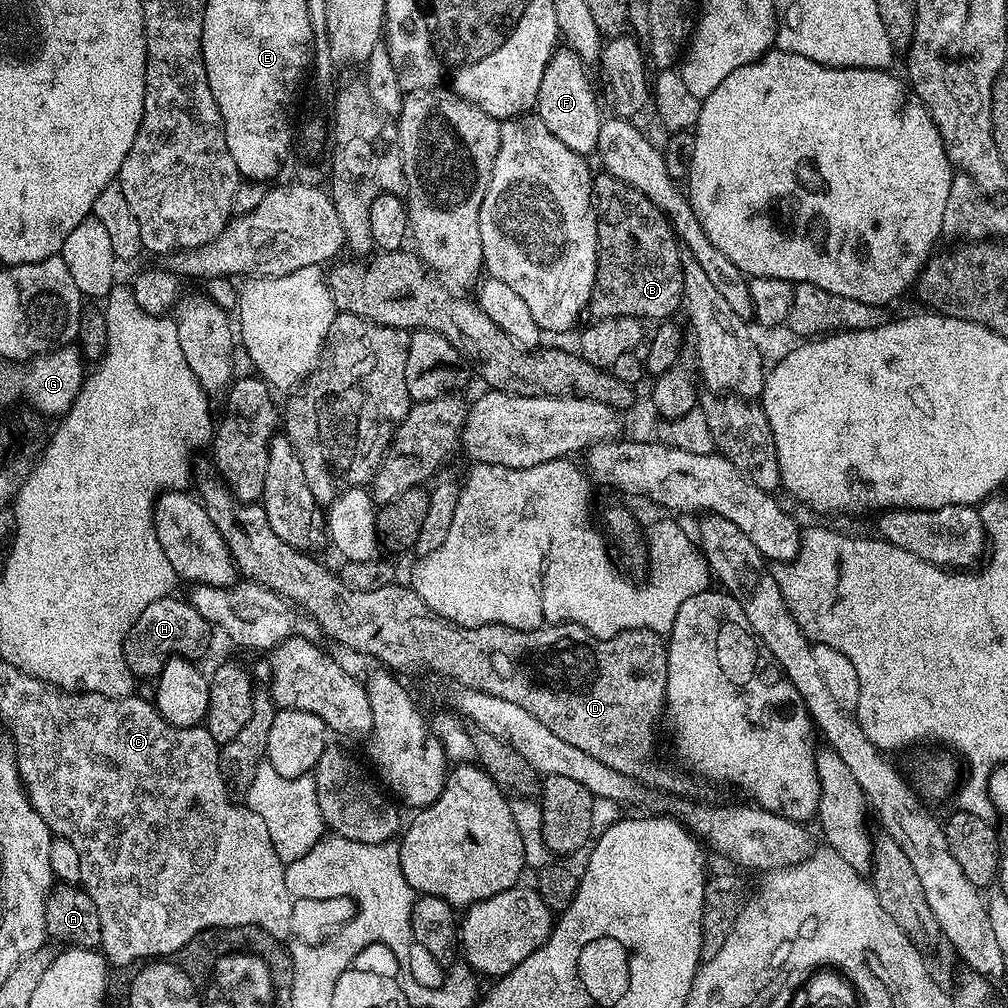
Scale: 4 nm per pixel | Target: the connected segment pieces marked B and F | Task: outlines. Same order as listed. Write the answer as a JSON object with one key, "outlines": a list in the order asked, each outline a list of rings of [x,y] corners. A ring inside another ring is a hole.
{"outlines":[[[[607,174],[592,177],[592,205],[596,211],[596,273],[587,315],[592,315],[593,321],[608,320],[611,316],[635,316],[645,321],[663,322],[675,317],[684,299],[684,272],[680,269],[682,245],[671,222],[646,194]]],[[[567,46],[557,47],[542,74],[542,86],[538,86],[534,112],[542,122],[546,122],[546,130],[550,130],[558,142],[570,146],[570,150],[580,156],[587,157],[595,153],[602,113],[592,93],[592,80],[584,68],[587,68],[585,61],[581,60],[578,53]]]]}

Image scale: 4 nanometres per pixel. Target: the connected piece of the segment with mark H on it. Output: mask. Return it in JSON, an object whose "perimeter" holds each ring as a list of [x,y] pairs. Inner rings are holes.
{"perimeter":[[[175,595],[163,596],[158,602],[150,602],[142,614],[138,614],[138,622],[130,630],[124,643],[124,657],[130,666],[132,675],[137,678],[155,678],[159,676],[167,660],[180,657],[193,662],[208,652],[208,643],[212,640],[212,625],[194,610],[187,599],[176,600]]]}

